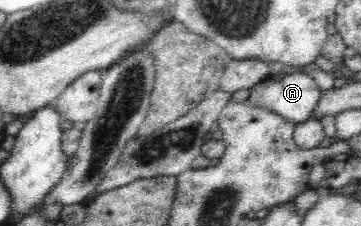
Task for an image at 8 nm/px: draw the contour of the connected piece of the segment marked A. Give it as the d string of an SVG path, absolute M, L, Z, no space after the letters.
M293 71L288 73L269 74L266 78L261 79L249 90L248 97L245 102L249 102L250 106L257 106L262 110L269 110L274 114L279 114L282 118L292 123L301 123L307 121L311 110L321 97L323 91L316 87L316 83L308 75L304 75L301 71Z

